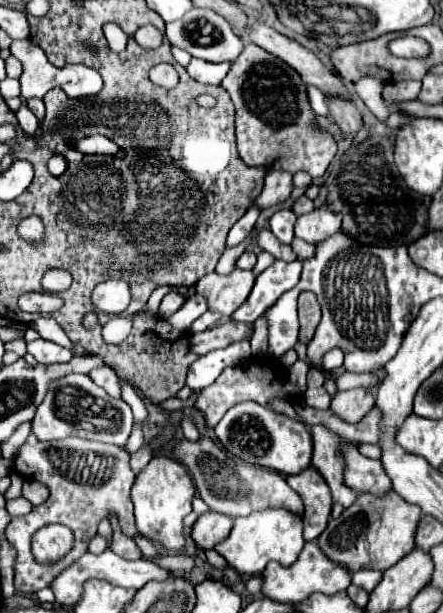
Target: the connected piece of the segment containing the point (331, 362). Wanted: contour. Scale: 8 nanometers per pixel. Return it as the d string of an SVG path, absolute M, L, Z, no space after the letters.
M338 348L326 352L326 356L324 356L324 360L322 360L326 372L330 372L330 370L334 370L334 368L340 368L342 362L344 362L344 352L338 350Z

